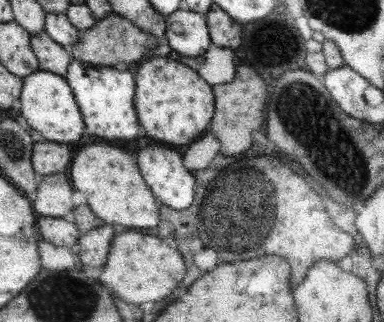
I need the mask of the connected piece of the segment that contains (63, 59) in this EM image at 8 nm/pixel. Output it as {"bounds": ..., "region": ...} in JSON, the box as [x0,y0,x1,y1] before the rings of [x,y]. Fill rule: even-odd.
{"bounds":[30,30,72,77],"region":[[[44,30],[39,32],[39,34],[31,35],[30,45],[38,60],[40,71],[51,72],[52,74],[65,77],[68,63],[72,60],[66,48],[56,44]]]}

